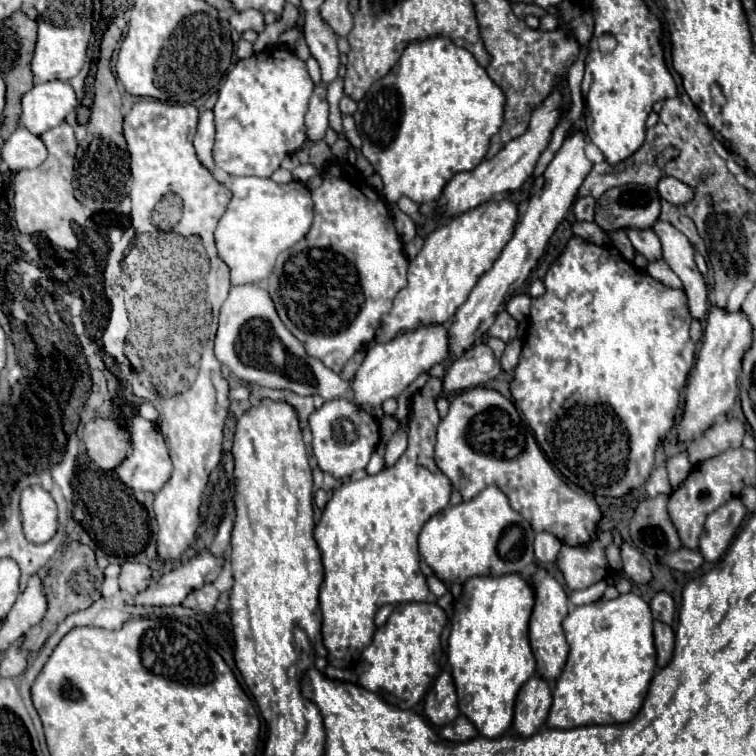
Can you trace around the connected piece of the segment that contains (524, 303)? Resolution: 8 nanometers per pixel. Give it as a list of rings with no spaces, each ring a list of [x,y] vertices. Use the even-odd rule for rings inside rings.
[[[513,294],[507,302],[507,312],[511,316],[515,316],[517,320],[527,318],[529,316],[529,304],[531,304],[531,298],[527,294]]]

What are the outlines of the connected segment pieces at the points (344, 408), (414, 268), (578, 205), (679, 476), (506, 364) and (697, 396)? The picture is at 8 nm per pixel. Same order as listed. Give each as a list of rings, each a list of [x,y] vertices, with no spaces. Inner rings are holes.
[[[335,398],[325,402],[321,408],[313,410],[309,416],[309,428],[313,432],[313,452],[317,456],[319,468],[333,474],[335,478],[351,476],[355,470],[363,470],[379,444],[379,422],[353,400]]]
[[[501,198],[467,210],[451,218],[449,224],[433,230],[425,238],[423,250],[413,262],[409,262],[407,286],[397,292],[391,312],[381,318],[375,340],[387,342],[399,332],[417,328],[421,322],[443,324],[453,318],[457,308],[469,298],[479,276],[483,276],[493,266],[493,260],[497,260],[503,246],[511,240],[517,220],[517,206],[511,200]]]
[[[591,196],[579,198],[573,204],[573,214],[579,222],[593,222],[593,208],[595,208],[595,200]]]
[[[679,452],[679,454],[675,454],[673,458],[669,458],[669,462],[667,462],[667,472],[669,472],[671,490],[675,490],[675,488],[681,486],[681,482],[689,476],[691,468],[693,468],[693,464],[691,464],[687,452]]]
[[[519,338],[507,345],[503,356],[501,356],[501,366],[503,366],[503,370],[513,370],[513,368],[517,366],[517,360],[519,360],[521,349],[522,344]]]
[[[713,307],[707,316],[707,326],[703,332],[703,346],[699,350],[695,368],[689,374],[685,388],[685,412],[683,420],[677,424],[679,440],[689,442],[697,432],[705,432],[709,424],[731,410],[737,400],[737,374],[741,370],[743,354],[751,348],[753,328],[745,312],[727,312],[725,308]]]

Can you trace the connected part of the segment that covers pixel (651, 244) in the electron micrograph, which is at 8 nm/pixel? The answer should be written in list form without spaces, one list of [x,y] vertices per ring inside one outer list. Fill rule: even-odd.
[[[643,228],[643,230],[625,230],[633,248],[637,252],[641,252],[647,260],[655,260],[661,256],[661,244],[657,234],[651,228]]]

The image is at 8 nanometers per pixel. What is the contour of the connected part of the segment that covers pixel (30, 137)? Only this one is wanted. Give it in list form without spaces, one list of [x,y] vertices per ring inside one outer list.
[[[19,126],[5,142],[1,158],[11,172],[19,172],[23,168],[41,166],[47,158],[47,148],[39,136],[31,134],[25,126]]]

